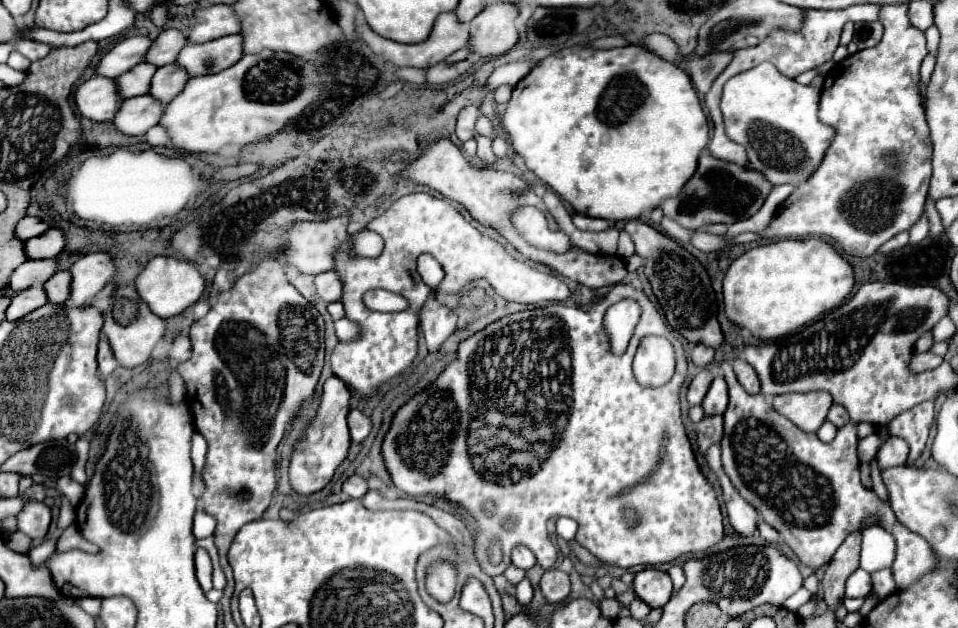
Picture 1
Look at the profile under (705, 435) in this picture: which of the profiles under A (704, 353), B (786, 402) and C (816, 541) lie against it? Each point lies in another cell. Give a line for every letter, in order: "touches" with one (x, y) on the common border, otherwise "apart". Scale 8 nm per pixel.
A: apart
B: apart
C: touches (723, 428)

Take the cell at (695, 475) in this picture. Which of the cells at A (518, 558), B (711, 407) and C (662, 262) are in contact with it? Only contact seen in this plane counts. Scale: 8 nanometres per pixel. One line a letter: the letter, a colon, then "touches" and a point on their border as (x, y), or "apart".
A: touches (527, 548)
B: apart
C: touches (670, 325)

